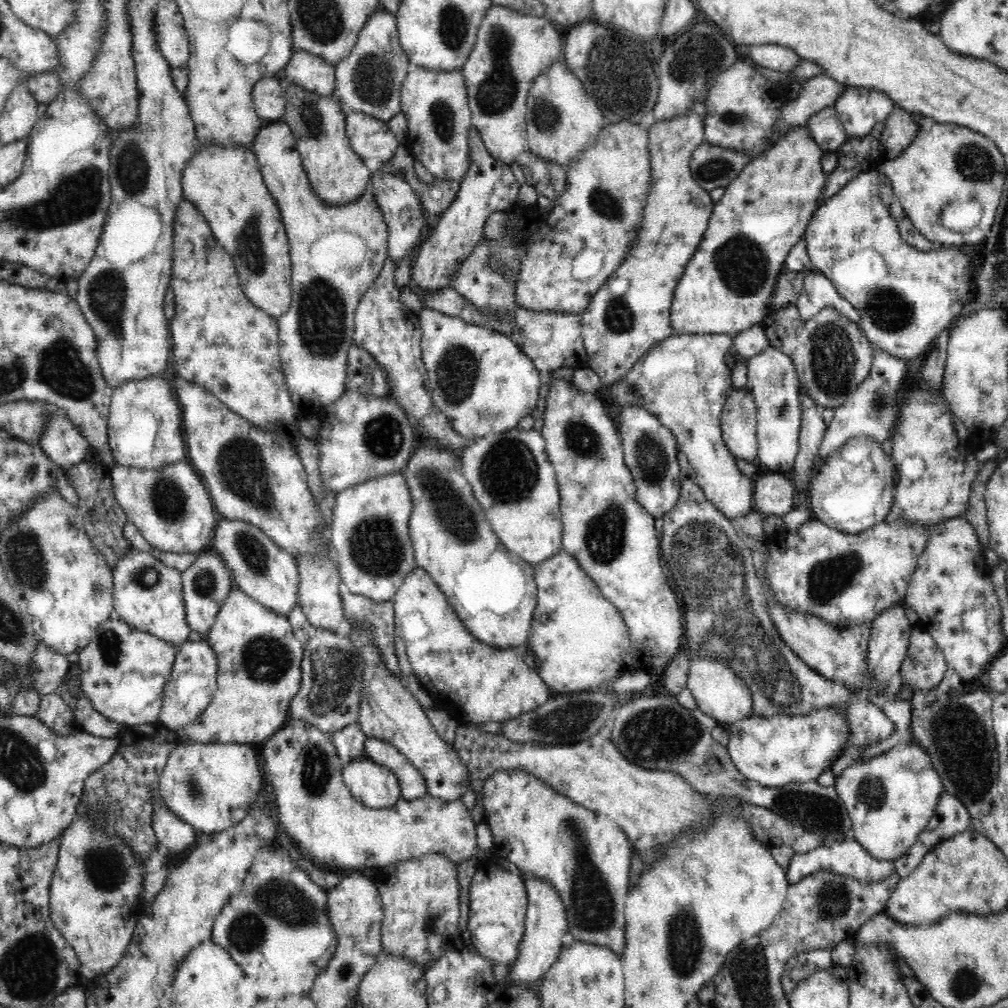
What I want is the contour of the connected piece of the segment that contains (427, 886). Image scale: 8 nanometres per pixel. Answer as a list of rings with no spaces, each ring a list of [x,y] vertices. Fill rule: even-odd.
[[[426,854],[422,858],[414,858],[408,861],[398,861],[390,866],[379,868],[379,873],[375,876],[374,881],[379,890],[382,904],[384,908],[384,916],[381,926],[382,950],[388,954],[399,954],[406,961],[418,963],[424,967],[424,971],[428,971],[434,963],[436,963],[443,954],[452,951],[456,946],[456,940],[460,940],[460,932],[458,932],[458,918],[460,918],[460,901],[459,901],[459,880],[458,863],[452,862],[442,854]],[[400,912],[414,912],[416,922],[412,924],[410,930],[402,930],[402,932],[394,932],[390,928],[392,920],[396,914]]]

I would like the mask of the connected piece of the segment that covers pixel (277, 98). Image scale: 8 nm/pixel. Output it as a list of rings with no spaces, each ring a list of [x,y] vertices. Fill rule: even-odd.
[[[262,77],[253,88],[253,107],[257,115],[270,122],[281,121],[285,115],[285,81],[278,78]]]

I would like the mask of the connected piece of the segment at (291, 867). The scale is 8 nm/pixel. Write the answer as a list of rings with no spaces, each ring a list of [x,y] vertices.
[[[274,846],[262,848],[254,855],[250,874],[233,892],[215,918],[211,939],[224,947],[234,962],[254,980],[254,991],[264,998],[286,998],[286,994],[303,995],[311,990],[315,979],[330,964],[337,947],[337,934],[327,913],[327,891],[314,883],[292,858],[288,850]]]

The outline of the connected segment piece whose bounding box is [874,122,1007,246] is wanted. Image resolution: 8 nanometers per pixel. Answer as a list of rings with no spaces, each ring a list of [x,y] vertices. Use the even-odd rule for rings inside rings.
[[[935,122],[929,132],[920,129],[910,146],[896,158],[881,160],[874,169],[890,179],[905,213],[922,236],[930,242],[960,246],[982,242],[990,232],[1007,176],[1006,160],[998,146],[979,132],[960,125]],[[968,196],[974,196],[984,206],[982,222],[970,232],[952,232],[940,222],[940,209],[956,198]]]

